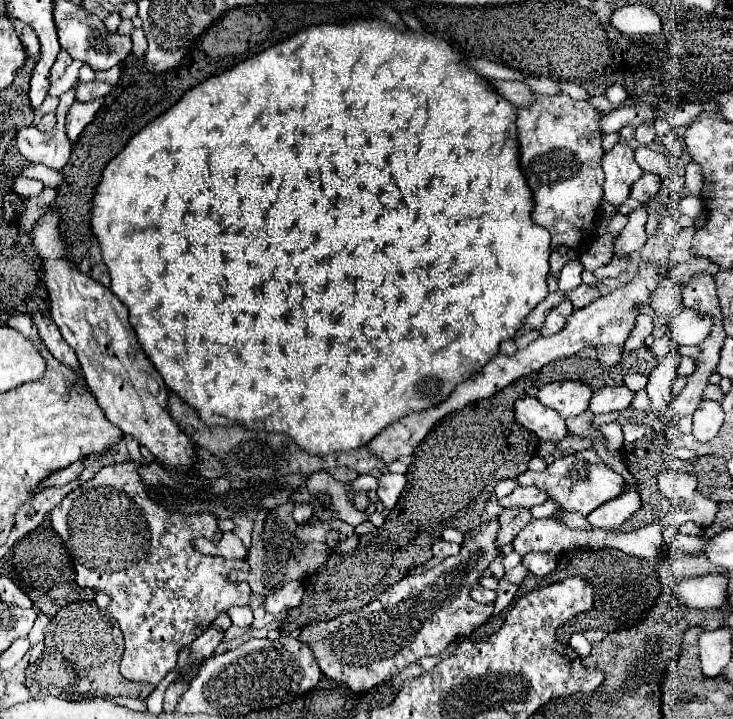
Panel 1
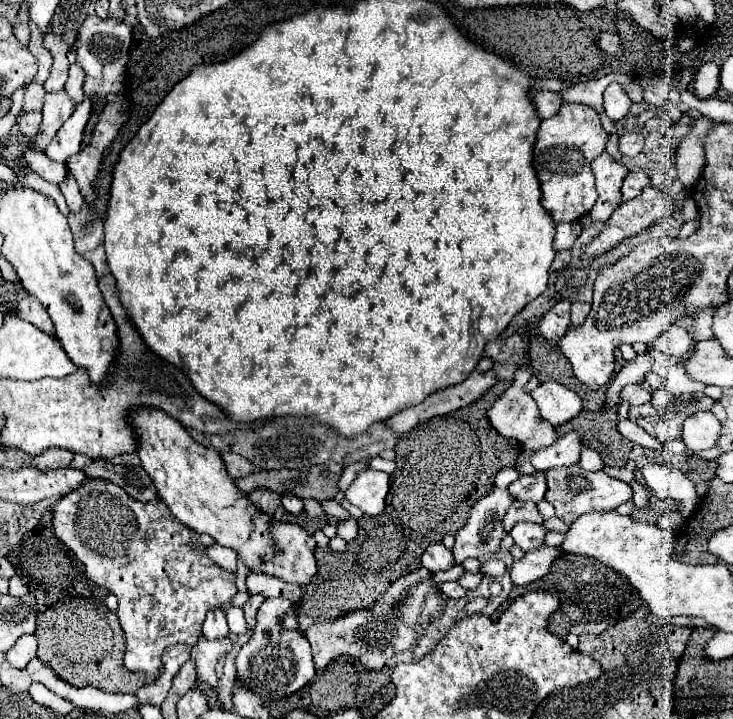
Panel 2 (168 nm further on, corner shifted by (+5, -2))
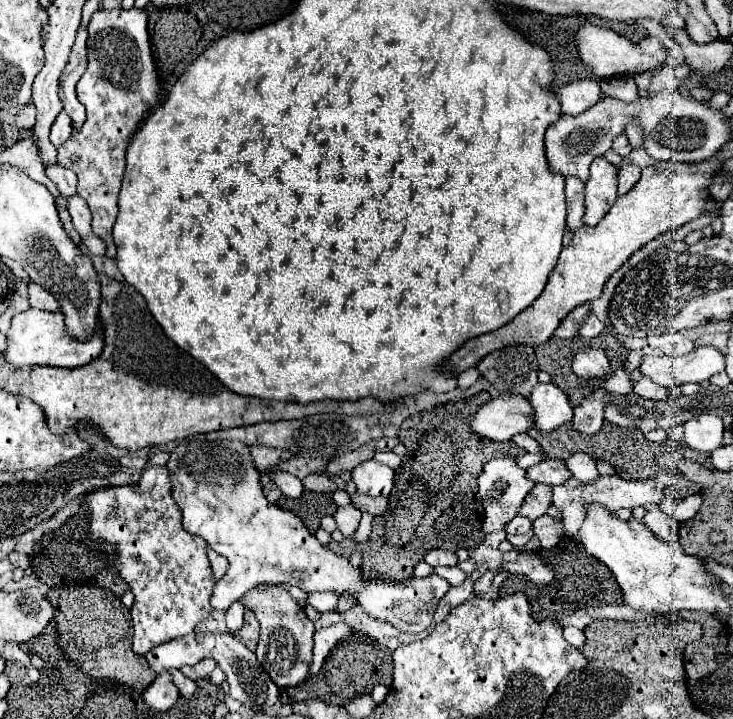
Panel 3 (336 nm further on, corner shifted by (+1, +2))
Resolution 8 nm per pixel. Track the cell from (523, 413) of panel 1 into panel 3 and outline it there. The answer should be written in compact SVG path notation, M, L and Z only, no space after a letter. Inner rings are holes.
M500 395L484 403L472 423L470 429L492 441L510 441L518 433L526 433L532 427L532 409L528 399L520 395Z

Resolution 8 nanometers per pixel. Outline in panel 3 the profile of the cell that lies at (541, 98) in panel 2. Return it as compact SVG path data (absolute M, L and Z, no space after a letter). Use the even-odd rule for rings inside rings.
M578 79L574 83L556 89L556 93L562 105L562 113L566 115L578 115L602 99L602 89L598 79Z

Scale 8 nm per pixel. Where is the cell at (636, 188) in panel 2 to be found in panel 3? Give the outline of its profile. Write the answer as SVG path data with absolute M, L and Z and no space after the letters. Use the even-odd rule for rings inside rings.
M634 163L622 165L618 169L618 195L626 195L636 185L636 181L640 179L640 171L642 169Z

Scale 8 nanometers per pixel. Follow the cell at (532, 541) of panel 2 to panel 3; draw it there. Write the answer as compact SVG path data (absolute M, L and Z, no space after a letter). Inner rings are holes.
M516 515L508 525L506 525L506 533L508 535L516 535L516 533L528 533L528 529L532 527L532 521L522 517L522 515Z

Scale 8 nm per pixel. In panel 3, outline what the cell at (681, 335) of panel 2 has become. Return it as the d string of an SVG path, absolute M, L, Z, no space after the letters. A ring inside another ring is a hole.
M684 333L652 335L652 337L648 337L648 343L658 345L666 355L686 355L694 349L694 341L690 341Z

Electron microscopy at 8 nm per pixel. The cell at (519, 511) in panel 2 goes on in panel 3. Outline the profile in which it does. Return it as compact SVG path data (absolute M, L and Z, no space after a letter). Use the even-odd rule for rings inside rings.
M536 483L536 487L528 493L528 497L524 499L518 513L528 517L530 521L534 521L546 513L550 503L552 503L552 487L544 485L544 483Z

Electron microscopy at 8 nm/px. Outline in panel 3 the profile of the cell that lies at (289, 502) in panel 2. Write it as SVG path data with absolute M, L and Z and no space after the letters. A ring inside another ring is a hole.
M268 469L266 473L272 477L272 481L276 483L276 487L278 487L286 497L298 499L298 497L302 495L302 489L304 489L304 487L302 487L302 483L300 483L298 477L290 475L290 473L284 473L284 471L280 471L280 469Z

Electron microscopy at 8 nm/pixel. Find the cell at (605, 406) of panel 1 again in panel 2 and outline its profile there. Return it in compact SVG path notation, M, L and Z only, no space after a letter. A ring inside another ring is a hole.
M626 385L620 393L620 403L628 401L630 405L642 405L642 403L650 403L650 391L644 389L642 385Z

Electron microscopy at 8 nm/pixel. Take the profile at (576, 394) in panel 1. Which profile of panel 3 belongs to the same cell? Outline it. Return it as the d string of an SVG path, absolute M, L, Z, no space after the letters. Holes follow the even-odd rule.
M538 383L528 397L534 411L534 427L552 431L572 419L572 405L566 393L554 383Z

